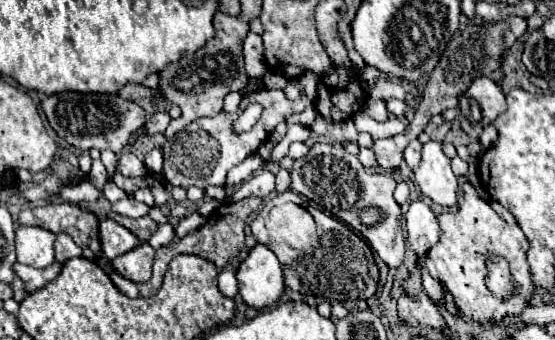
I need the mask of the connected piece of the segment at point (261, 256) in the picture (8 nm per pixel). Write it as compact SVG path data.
M256 244L248 252L236 272L236 278L242 300L258 310L274 306L284 292L280 262L276 254L264 244Z

